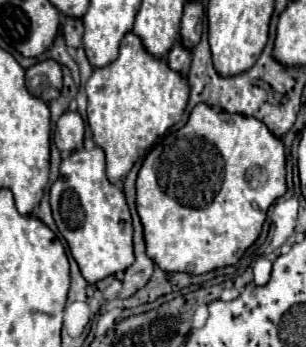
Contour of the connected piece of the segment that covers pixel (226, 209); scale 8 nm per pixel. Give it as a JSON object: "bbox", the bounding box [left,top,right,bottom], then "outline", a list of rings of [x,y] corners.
{"bbox":[136,103,287,275],"outline":[[[199,103],[191,111],[187,125],[181,127],[176,133],[180,139],[198,136],[215,143],[225,165],[223,165],[223,173],[221,171],[193,173],[193,161],[187,155],[179,163],[163,163],[161,151],[155,151],[152,147],[136,179],[136,207],[143,223],[147,255],[155,263],[159,263],[163,271],[185,271],[191,275],[201,275],[217,267],[235,265],[241,259],[241,255],[257,241],[271,203],[287,191],[285,146],[275,135],[271,135],[267,125],[261,123],[259,119],[239,115],[239,113],[215,111],[207,103]]]}

